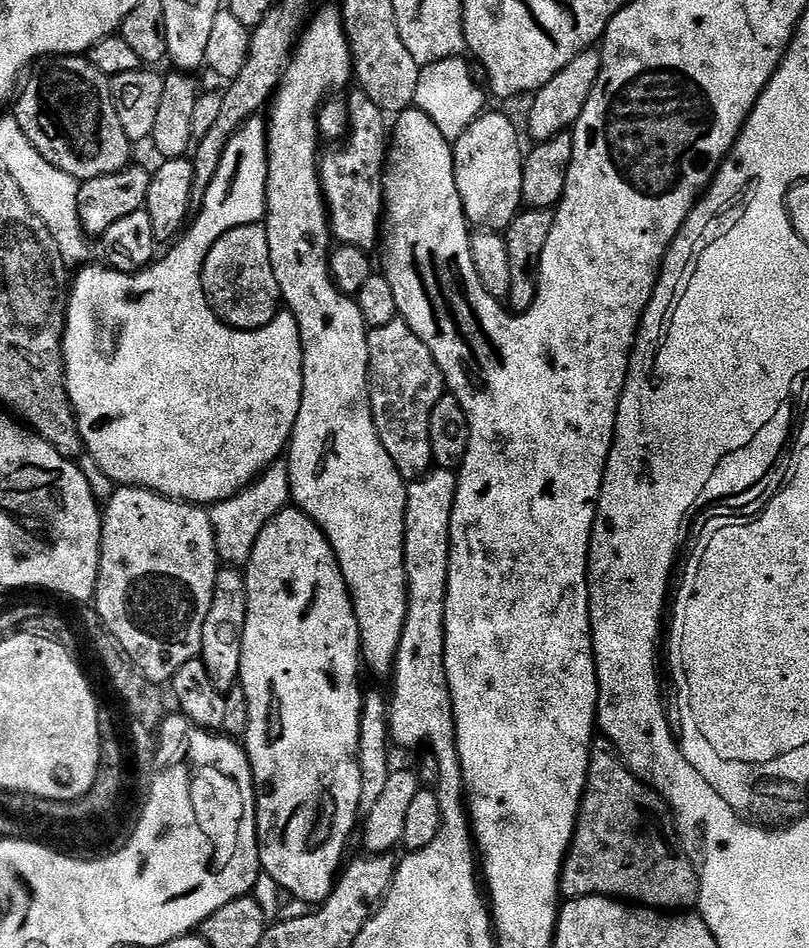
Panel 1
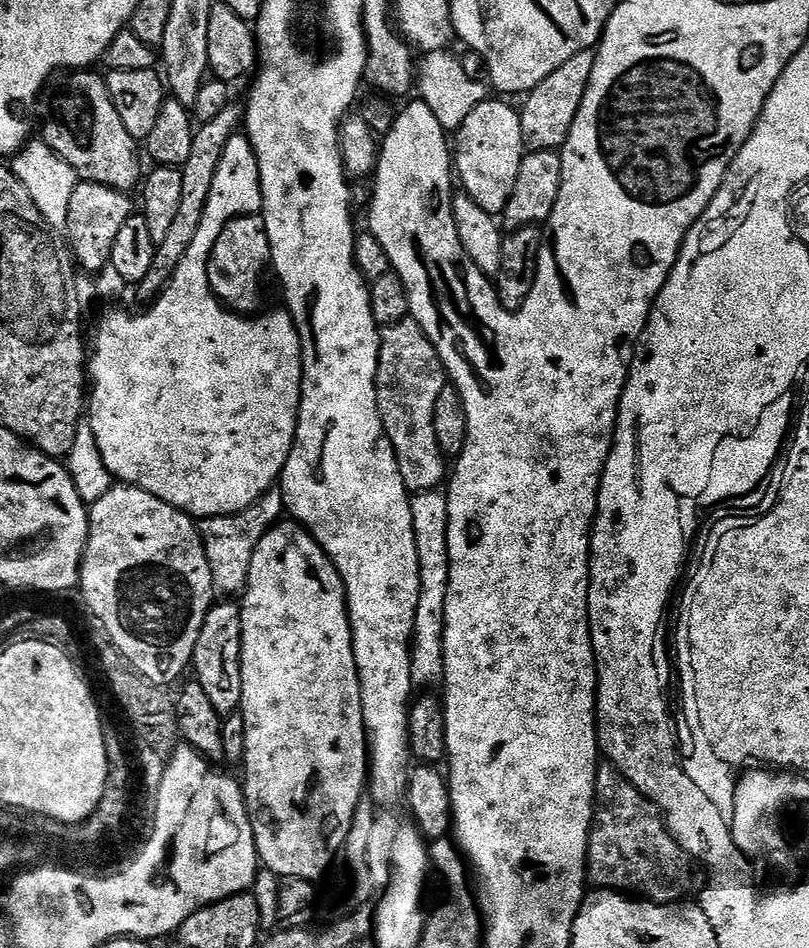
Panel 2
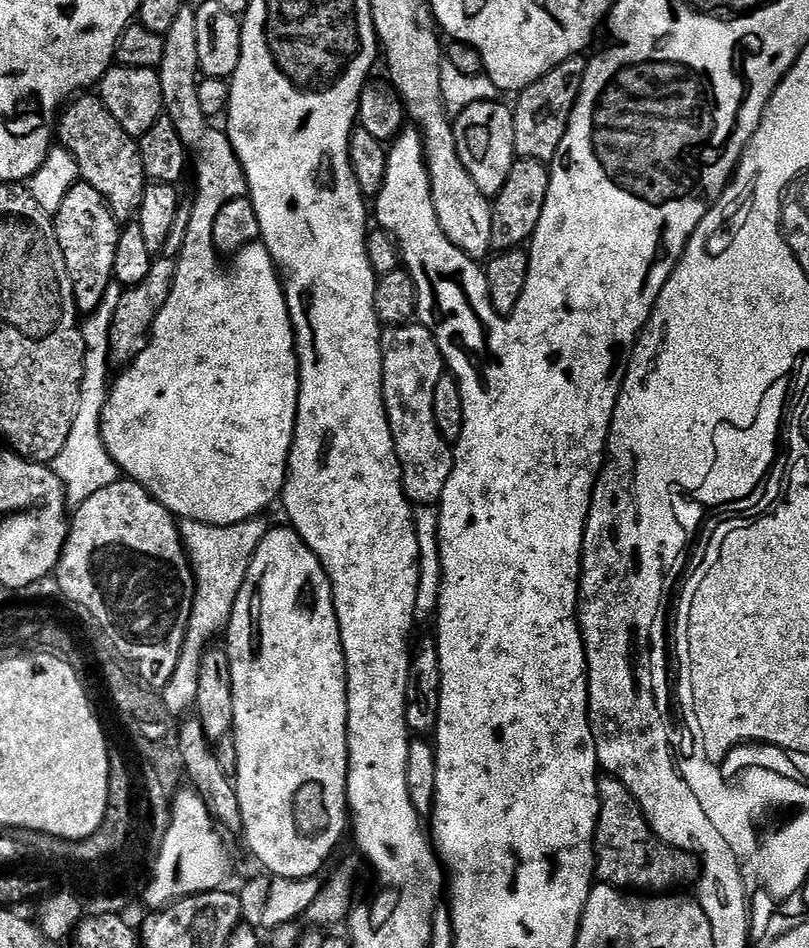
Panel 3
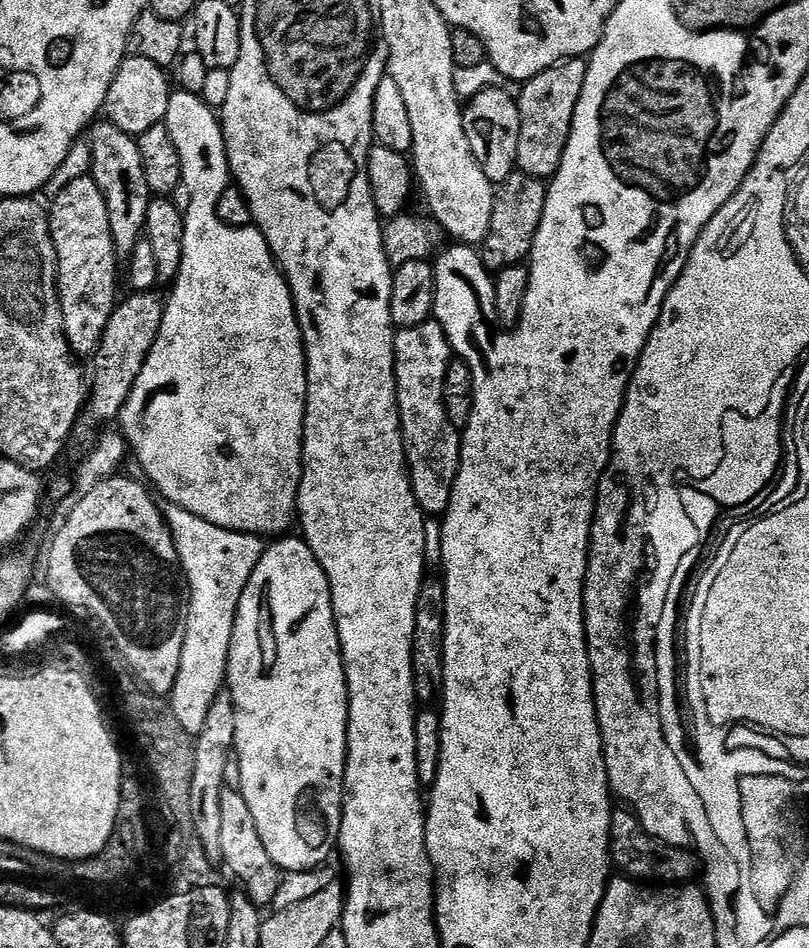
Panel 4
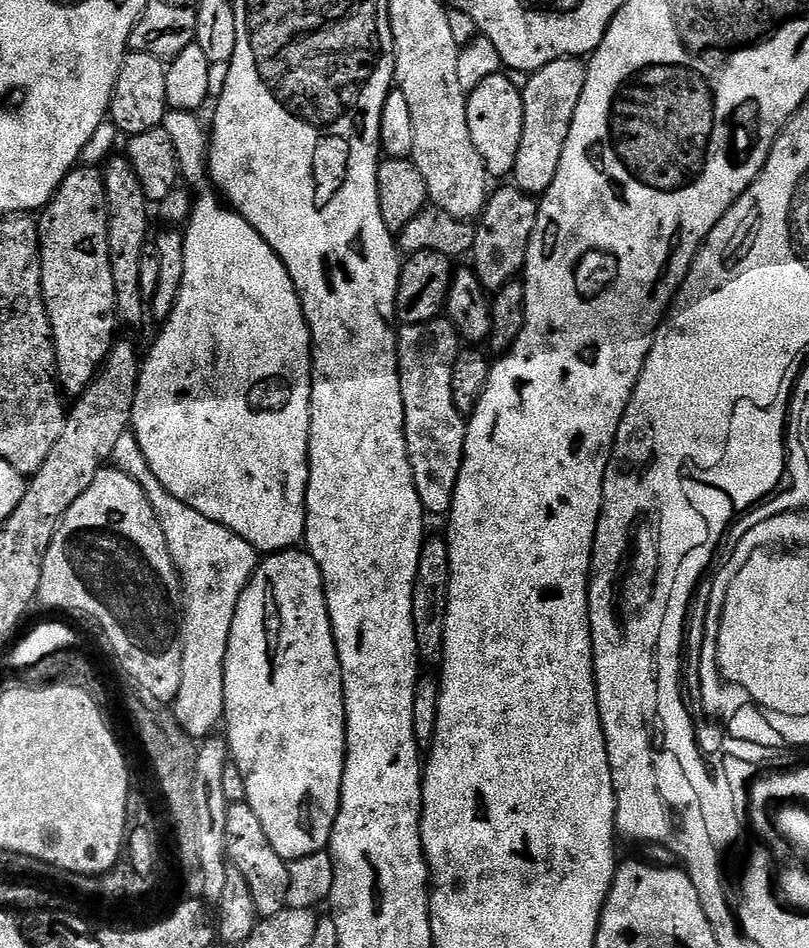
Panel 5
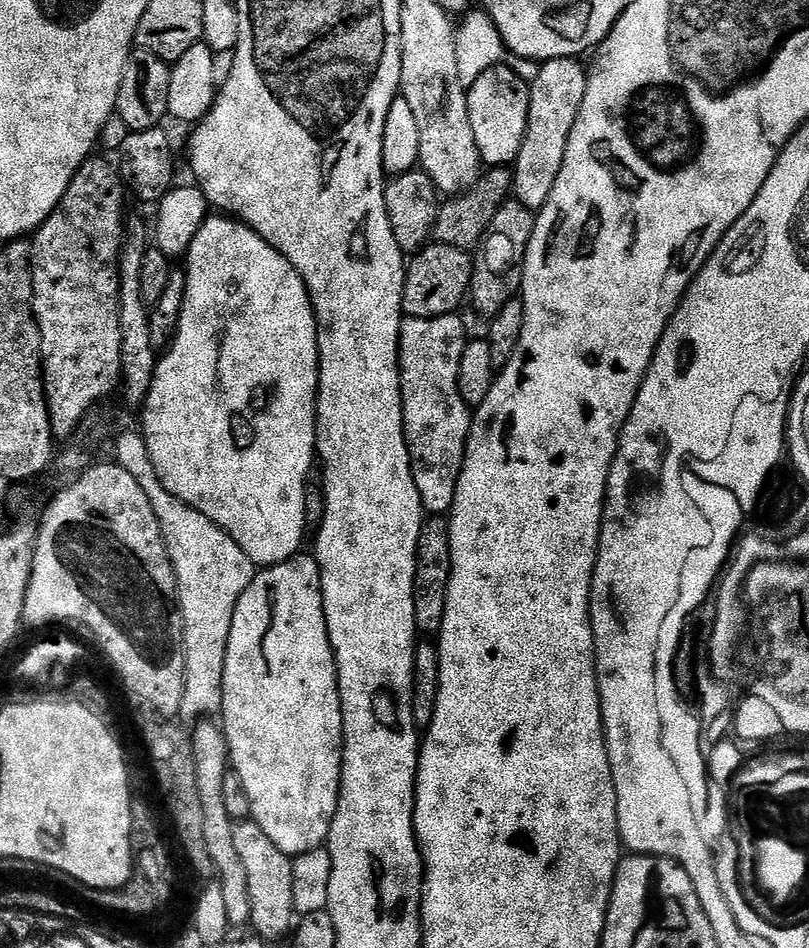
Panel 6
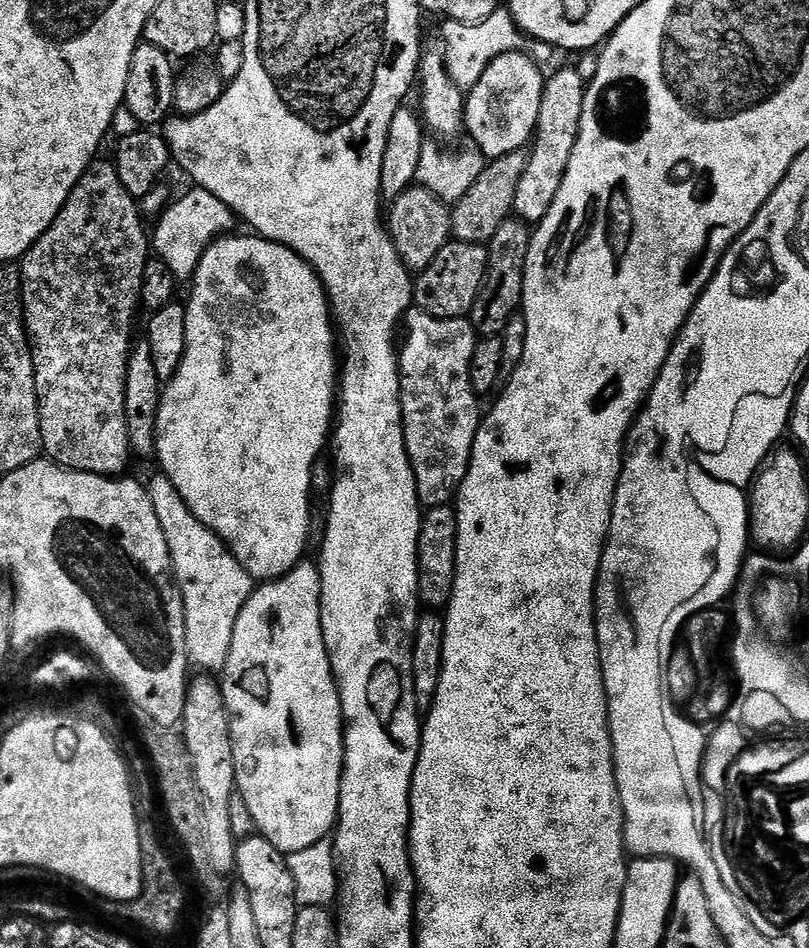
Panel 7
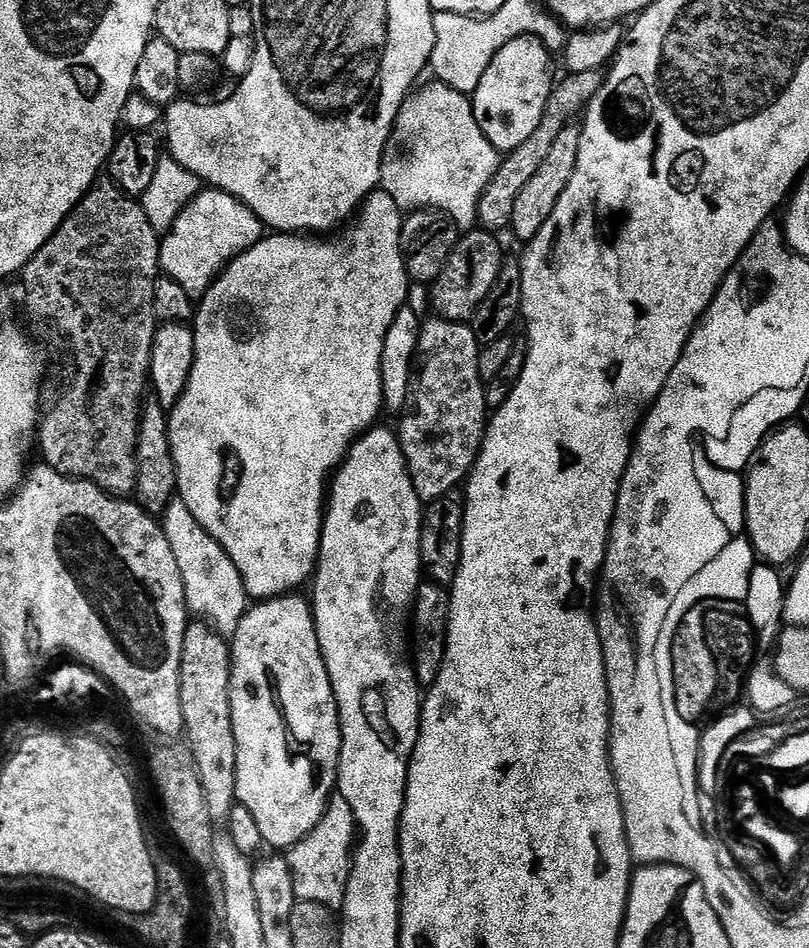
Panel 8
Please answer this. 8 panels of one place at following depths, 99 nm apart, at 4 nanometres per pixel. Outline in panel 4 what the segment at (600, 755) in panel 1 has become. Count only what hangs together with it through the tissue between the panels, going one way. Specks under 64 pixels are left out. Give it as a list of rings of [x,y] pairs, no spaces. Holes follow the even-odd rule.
[[[613,811],[610,822],[610,842],[608,855],[611,863],[621,868],[625,877],[637,882],[651,882],[656,886],[684,886],[689,883],[692,875],[697,875],[698,860],[691,851],[675,848],[662,840],[652,837],[647,827],[643,828],[641,817],[635,811]]]

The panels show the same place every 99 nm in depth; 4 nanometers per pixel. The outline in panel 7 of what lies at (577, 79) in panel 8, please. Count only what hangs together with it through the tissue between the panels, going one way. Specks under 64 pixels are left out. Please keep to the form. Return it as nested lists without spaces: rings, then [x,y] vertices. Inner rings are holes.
[[[524,150],[489,159],[474,186],[470,186],[470,190],[466,190],[451,209],[453,237],[462,242],[488,245],[494,234],[498,234],[498,226],[513,215],[514,194],[518,194],[518,182],[527,165],[528,152]]]

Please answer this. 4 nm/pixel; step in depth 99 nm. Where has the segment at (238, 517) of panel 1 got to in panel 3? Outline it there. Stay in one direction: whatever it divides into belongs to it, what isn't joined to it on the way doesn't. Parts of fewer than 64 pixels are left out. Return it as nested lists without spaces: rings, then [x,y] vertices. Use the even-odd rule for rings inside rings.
[[[257,518],[243,520],[234,526],[210,526],[206,522],[180,520],[179,526],[180,537],[183,538],[188,558],[192,561],[192,573],[196,575],[196,597],[178,666],[174,666],[170,682],[162,689],[164,704],[177,718],[191,713],[196,707],[198,674],[202,670],[204,653],[215,641],[212,639],[227,629],[234,614],[234,602],[238,602],[238,594],[242,590],[242,582],[246,582],[250,562],[262,538],[266,538],[270,524],[264,518]]]

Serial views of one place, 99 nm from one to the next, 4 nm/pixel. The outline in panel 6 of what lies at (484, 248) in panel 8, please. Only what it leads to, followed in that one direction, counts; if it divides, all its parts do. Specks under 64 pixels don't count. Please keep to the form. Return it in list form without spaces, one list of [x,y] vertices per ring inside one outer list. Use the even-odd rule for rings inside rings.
[[[435,242],[421,248],[406,264],[403,315],[418,318],[453,315],[459,309],[456,307],[469,299],[473,263],[473,257],[463,248]]]

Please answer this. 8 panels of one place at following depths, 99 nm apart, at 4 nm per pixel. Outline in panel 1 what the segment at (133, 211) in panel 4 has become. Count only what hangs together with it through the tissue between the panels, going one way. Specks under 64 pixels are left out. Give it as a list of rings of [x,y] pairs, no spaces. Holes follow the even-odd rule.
[[[87,58],[41,59],[23,81],[15,104],[18,126],[22,126],[22,134],[34,142],[34,150],[75,180],[83,182],[123,172],[133,163],[134,144],[126,138],[118,110],[114,110],[109,77],[103,76]]]

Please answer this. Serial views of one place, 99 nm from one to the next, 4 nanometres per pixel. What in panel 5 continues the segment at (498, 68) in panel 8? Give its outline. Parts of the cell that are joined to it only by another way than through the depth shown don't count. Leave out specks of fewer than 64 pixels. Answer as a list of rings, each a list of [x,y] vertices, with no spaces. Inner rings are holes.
[[[497,74],[486,78],[473,92],[467,93],[468,125],[470,138],[482,154],[489,177],[511,177],[514,158],[518,158],[518,142],[522,142],[522,118],[524,117],[523,91],[511,80],[511,75]]]

